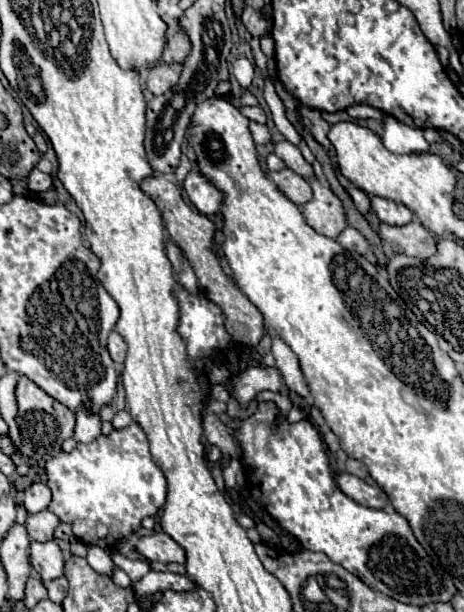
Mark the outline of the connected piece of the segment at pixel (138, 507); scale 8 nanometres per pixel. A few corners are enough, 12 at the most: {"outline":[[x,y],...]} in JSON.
{"outline":[[136,423],[46,463],[50,511],[112,551],[166,503]]}

